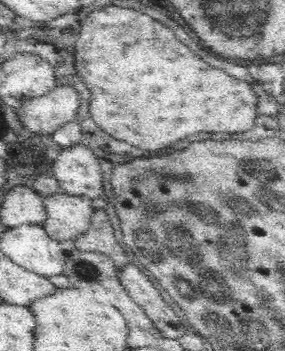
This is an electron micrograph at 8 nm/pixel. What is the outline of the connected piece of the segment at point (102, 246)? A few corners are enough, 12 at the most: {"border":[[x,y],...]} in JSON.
{"border":[[104,208],[94,210],[78,250],[104,252],[118,268],[127,249],[116,240]]}

